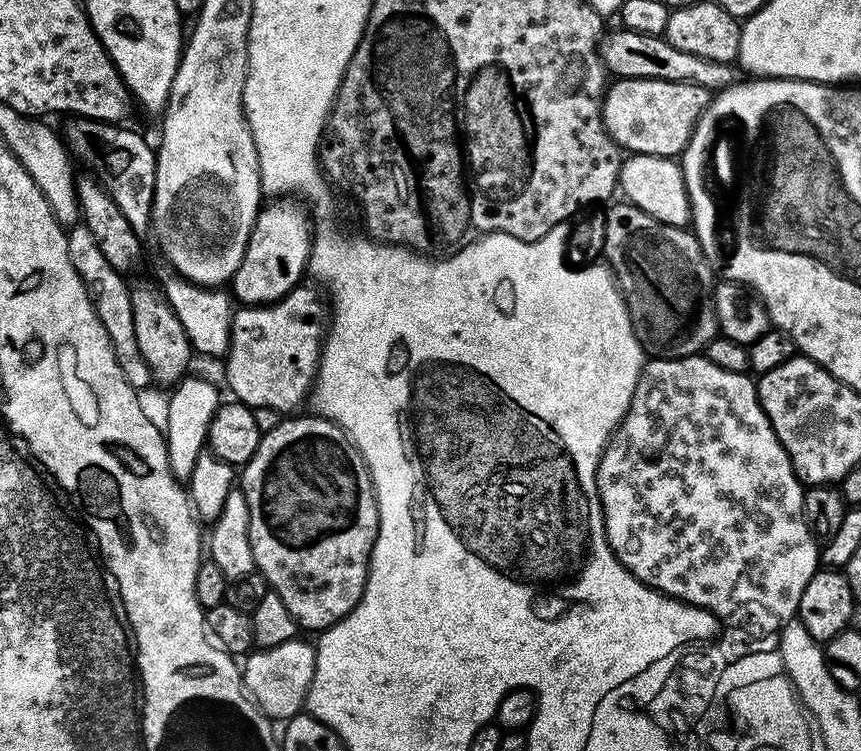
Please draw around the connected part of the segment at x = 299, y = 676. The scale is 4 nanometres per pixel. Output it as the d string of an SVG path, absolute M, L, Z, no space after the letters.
M303 638L253 651L242 664L242 683L257 708L276 722L287 722L305 707L316 669L316 649Z

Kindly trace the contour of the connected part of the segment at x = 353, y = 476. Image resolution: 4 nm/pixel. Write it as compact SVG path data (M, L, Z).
M307 414L308 416L293 415L291 418L284 418L281 424L276 424L272 429L265 431L258 442L258 450L249 458L247 464L243 465L238 476L239 491L244 494L244 501L248 507L248 517L250 518L250 550L254 554L256 563L255 571L264 576L265 582L271 591L282 598L286 610L296 619L297 625L301 629L309 628L313 634L319 634L324 629L337 624L350 610L358 606L362 594L366 590L368 581L368 569L372 563L372 551L378 538L380 529L380 515L376 505L376 491L372 485L372 479L368 473L366 462L362 458L360 451L354 447L352 440L339 428L332 420L326 420L323 416Z

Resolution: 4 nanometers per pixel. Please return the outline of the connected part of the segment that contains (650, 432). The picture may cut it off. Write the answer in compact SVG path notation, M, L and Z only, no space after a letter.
M704 354L683 356L677 360L652 358L645 363L644 369L648 372L648 379L636 383L624 420L616 427L604 447L604 453L600 455L596 485L604 511L604 533L608 544L622 566L631 570L648 587L656 588L684 604L705 608L722 622L733 620L733 625L746 626L750 633L764 638L771 637L797 619L802 590L806 590L806 582L810 582L810 578L818 570L822 556L818 551L818 541L806 526L802 514L805 485L797 478L782 442L778 442L778 434L774 434L770 426L770 418L762 410L756 393L757 381L743 372L722 370L722 366L714 366L714 362L710 362Z

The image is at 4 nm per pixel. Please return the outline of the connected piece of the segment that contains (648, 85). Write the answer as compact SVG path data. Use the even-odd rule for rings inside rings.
M617 79L604 93L602 115L606 130L625 153L676 158L690 142L709 99L709 89L694 83Z

